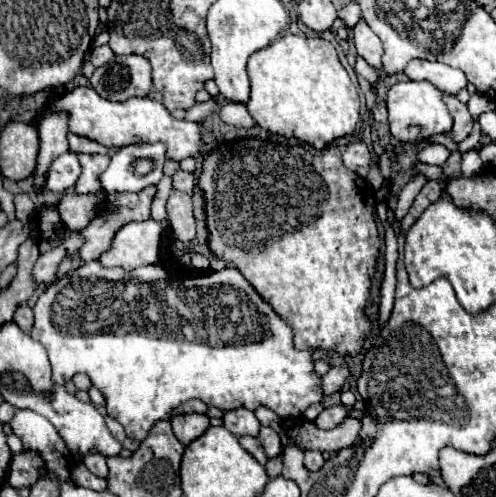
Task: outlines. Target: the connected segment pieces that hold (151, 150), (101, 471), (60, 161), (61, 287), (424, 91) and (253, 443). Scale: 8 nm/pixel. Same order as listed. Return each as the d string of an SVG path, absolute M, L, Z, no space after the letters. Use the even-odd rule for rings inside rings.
M144 144L144 146L124 146L112 154L112 160L108 168L100 174L100 184L104 192L140 192L148 184L158 184L162 174L162 166L166 162L164 158L164 146L158 144ZM138 158L150 158L154 162L154 168L138 176L132 170L132 164Z
M90 454L90 456L86 456L82 462L86 464L86 468L88 468L92 474L96 474L96 476L100 476L100 478L106 478L108 466L106 466L106 458L104 458L102 454Z
M74 152L62 154L50 164L44 188L50 192L64 192L76 184L78 176L80 176L80 162L76 154Z
M92 260L92 262L84 262L82 266L78 266L76 270L68 272L68 276L64 276L62 280L56 280L54 284L46 286L46 290L38 296L36 304L34 304L34 326L30 330L30 336L34 340L38 340L46 352L48 352L48 360L50 360L50 366L52 366L52 382L54 384L66 384L66 380L70 380L74 374L88 374L88 378L92 380L92 384L104 394L106 398L106 408L108 408L108 414L118 420L128 438L134 438L134 440L144 440L148 430L152 428L154 422L158 420L166 420L166 414L170 414L172 408L178 408L182 402L186 400L192 400L192 398L198 398L202 402L206 402L208 406L216 406L220 410L232 410L236 406L248 406L250 410L256 410L258 406L266 406L270 410L274 410L276 414L280 414L284 420L288 418L300 418L302 412L310 406L310 404L316 404L316 402L322 402L322 388L320 388L320 378L314 374L312 370L312 352L308 350L296 350L292 346L292 330L290 326L268 306L268 302L264 302L260 298L260 294L256 294L256 290L252 290L252 286L246 282L246 278L232 266L224 268L217 272L212 272L209 275L189 278L184 280L184 287L190 288L208 288L208 290L198 290L198 292L190 292L190 294L182 294L182 292L176 292L176 300L174 300L174 288L170 288L170 276L164 268L160 266L140 266L136 270L124 270L124 268L106 268L100 264L100 260ZM214 285L216 286L232 286L236 292L238 292L238 318L234 318L234 322L216 322L216 288L209 288ZM114 290L120 290L118 296L112 296ZM158 300L158 318L150 320L152 316L148 312L156 310L152 308L154 302Z
M408 80L394 84L386 96L386 108L388 108L388 122L392 136L400 142L410 142L410 144L424 142L430 134L444 134L452 128L452 118L442 102L442 92L430 82Z
M240 436L238 440L240 440L242 448L248 450L260 464L266 464L268 458L266 458L266 454L264 454L264 450L262 450L262 444L260 444L260 440L258 440L256 436Z

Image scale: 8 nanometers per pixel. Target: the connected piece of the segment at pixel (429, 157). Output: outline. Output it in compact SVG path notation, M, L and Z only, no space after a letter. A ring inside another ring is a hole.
M431 143L426 145L417 154L419 161L426 164L442 166L451 152L442 144Z

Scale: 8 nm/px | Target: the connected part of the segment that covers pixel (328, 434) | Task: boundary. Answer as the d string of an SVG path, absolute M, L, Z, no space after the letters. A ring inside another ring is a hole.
M346 418L340 426L336 426L332 430L320 430L314 422L304 420L300 434L296 438L296 444L302 450L338 452L342 448L352 446L358 430L360 430L360 420L356 420L356 418Z

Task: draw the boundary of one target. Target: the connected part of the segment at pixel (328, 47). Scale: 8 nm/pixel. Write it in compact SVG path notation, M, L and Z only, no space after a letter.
M280 36L250 56L248 76L250 100L246 108L260 128L286 138L298 138L318 150L354 132L360 98L332 42L318 36Z

